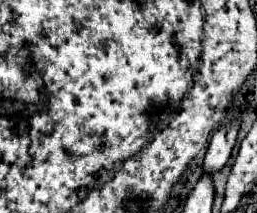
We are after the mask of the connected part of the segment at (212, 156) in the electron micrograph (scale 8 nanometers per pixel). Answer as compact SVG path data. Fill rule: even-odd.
M239 119L223 125L211 137L211 143L209 143L209 149L205 155L205 163L203 163L203 175L213 175L225 167L225 163L231 157L235 139L237 139L237 131L239 131Z

